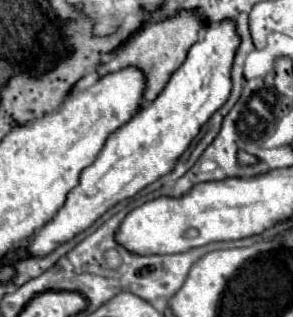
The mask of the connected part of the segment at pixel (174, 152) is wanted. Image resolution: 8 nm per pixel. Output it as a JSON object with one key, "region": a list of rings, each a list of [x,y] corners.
{"region":[[[227,18],[207,24],[201,38],[191,46],[185,62],[171,76],[163,92],[153,102],[147,102],[129,124],[113,132],[97,160],[81,172],[79,184],[69,192],[65,206],[33,240],[29,240],[29,252],[35,256],[49,254],[113,208],[115,198],[119,198],[119,202],[127,200],[157,178],[169,174],[183,152],[191,146],[193,138],[201,132],[201,126],[227,102],[231,92],[231,66],[239,44],[241,36],[235,20]]]}

